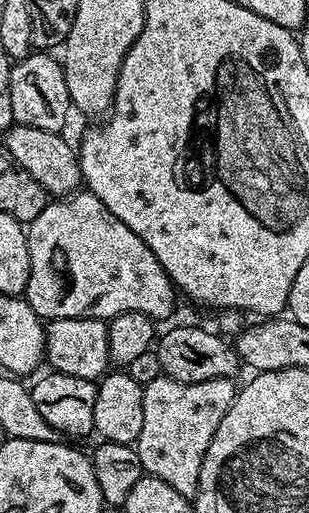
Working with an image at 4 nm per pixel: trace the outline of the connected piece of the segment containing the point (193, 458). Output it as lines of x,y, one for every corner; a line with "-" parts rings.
161,377
146,384
143,389
145,417
137,444
144,472
165,481
165,485
177,489
177,493
194,497
209,441
213,441
213,433
217,433
221,417
229,413
229,405
233,405
236,394
235,379
182,383

